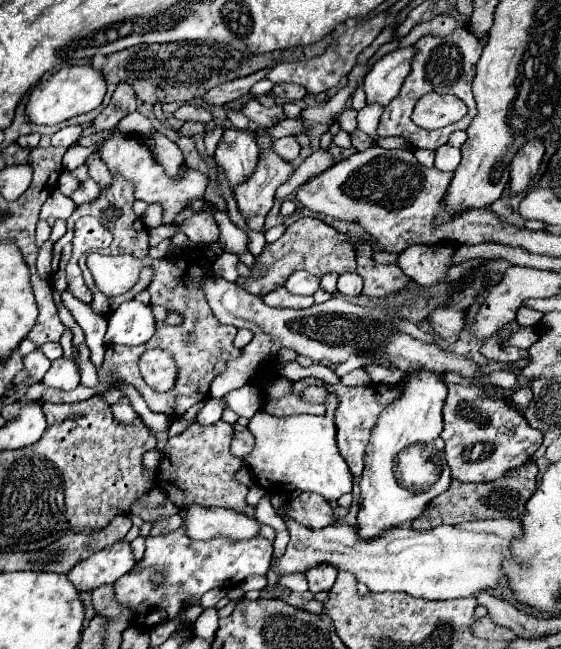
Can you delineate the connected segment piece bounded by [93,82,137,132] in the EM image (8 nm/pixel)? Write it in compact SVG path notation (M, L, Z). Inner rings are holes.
M119 82L115 92L113 92L113 98L111 98L109 106L95 118L93 128L97 132L105 132L105 130L113 128L121 118L125 118L135 108L137 108L137 104L135 104L133 88L129 84L125 84L125 82Z

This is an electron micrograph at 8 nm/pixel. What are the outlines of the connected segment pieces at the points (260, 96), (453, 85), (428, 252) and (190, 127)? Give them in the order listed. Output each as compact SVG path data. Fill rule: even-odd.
M263 78L263 80L259 80L259 82L251 88L251 96L261 102L261 100L265 100L265 98L269 96L271 88L273 88L273 84L271 84L267 78Z
M457 10L451 12L451 18L457 20L457 26L455 26L455 30L449 36L427 34L427 36L421 36L415 42L415 58L413 58L413 64L411 64L411 72L405 78L405 84L403 84L401 92L397 94L397 98L393 98L391 104L387 104L383 114L381 114L381 122L377 126L377 136L379 138L401 136L415 148L437 150L439 146L443 146L447 142L451 132L467 130L467 126L471 124L471 120L475 116L475 100L473 100L473 94L471 94L471 82L473 82L473 76L475 76L477 60L481 58L481 52L483 52L483 44L477 40L477 36L473 36L473 32L469 30L467 22L463 22L463 16ZM427 92L455 94L455 96L463 98L463 102L469 108L467 116L461 118L457 124L445 126L441 130L423 130L423 128L419 128L409 118L411 118L411 112L413 112L413 106L417 104L417 100L423 94L427 94Z
M409 246L399 254L397 266L417 284L433 286L449 270L453 246Z
M185 122L179 128L181 136L195 136L195 134L203 134L203 132L205 132L205 124L201 124L201 122Z

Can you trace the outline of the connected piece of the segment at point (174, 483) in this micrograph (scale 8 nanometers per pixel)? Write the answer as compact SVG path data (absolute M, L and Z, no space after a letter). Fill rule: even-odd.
M219 420L209 426L193 424L183 434L167 440L167 446L161 452L161 462L157 466L157 484L177 508L189 508L191 504L205 508L223 506L237 512L245 508L245 496L249 488L235 480L235 474L243 468L243 460L229 452L231 438L233 424ZM169 452L173 452L173 460L169 458Z

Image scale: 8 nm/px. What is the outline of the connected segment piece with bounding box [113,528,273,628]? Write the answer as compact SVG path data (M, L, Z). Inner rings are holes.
M181 528L167 536L147 536L145 546L147 550L145 550L143 560L131 572L119 578L117 584L113 584L117 600L129 606L131 610L135 610L137 614L135 624L145 626L145 628L153 628L167 620L181 622L179 612L185 608L185 604L189 600L199 600L211 588L231 588L231 586L241 584L251 574L267 574L269 564L271 564L271 554L273 554L273 542L261 536L257 536L257 540L241 540L241 544L233 544L233 540L199 542L199 540L187 538Z

